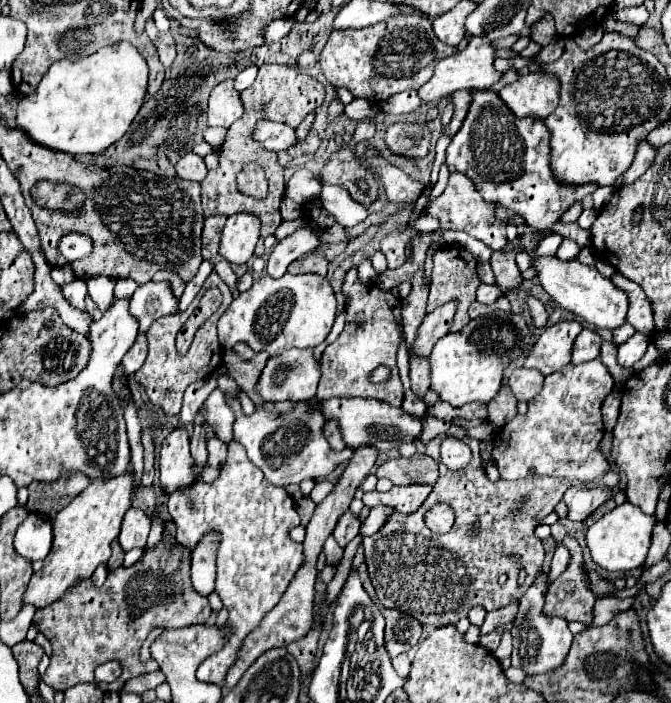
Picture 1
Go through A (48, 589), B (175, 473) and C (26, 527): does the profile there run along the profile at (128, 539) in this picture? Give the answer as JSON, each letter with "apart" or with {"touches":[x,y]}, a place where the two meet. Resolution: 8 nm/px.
{"A":{"touches":[121,521]},"B":"apart","C":"apart"}

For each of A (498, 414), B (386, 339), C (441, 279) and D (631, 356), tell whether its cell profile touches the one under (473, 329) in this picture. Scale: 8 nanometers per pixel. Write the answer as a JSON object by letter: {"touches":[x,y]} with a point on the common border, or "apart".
{"A":{"touches":[496,395]},"B":"apart","C":{"touches":[462,327]},"D":"apart"}

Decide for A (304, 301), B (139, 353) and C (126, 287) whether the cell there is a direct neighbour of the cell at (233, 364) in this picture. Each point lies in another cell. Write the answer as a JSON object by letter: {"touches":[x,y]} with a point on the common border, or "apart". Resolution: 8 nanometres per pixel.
{"A":{"touches":[263,351]},"B":"apart","C":"apart"}

